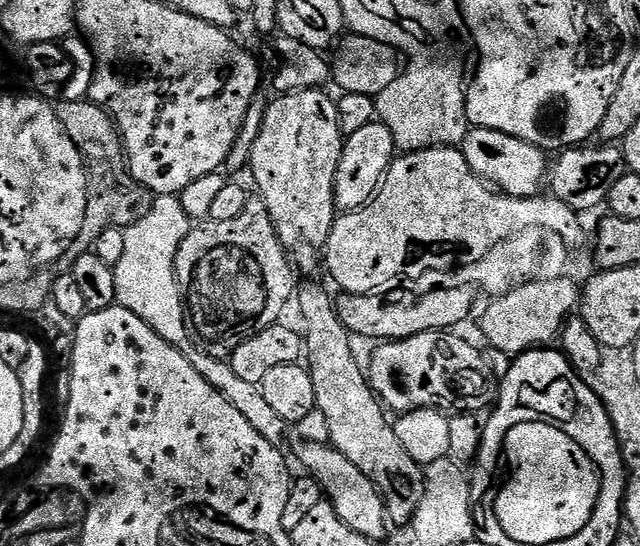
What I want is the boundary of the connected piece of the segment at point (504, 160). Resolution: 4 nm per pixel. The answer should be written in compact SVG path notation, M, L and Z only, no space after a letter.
M472 128L464 137L462 149L470 168L497 191L509 194L511 198L534 198L543 191L540 190L543 186L545 189L550 158L548 162L549 155L534 142L515 138L506 132Z

